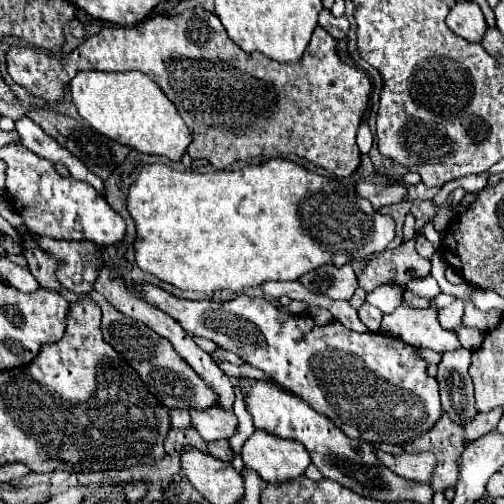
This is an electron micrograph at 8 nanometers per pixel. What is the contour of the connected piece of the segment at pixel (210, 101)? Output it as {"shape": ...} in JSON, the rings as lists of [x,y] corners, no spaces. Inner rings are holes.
{"shape":[[[192,7],[192,9],[186,9],[182,15],[174,15],[174,17],[164,17],[164,15],[158,15],[158,17],[152,17],[152,19],[146,19],[134,27],[104,27],[100,33],[88,37],[80,47],[76,47],[70,55],[62,55],[62,57],[48,57],[46,53],[42,51],[36,51],[36,49],[18,49],[18,47],[10,47],[8,53],[6,53],[6,59],[8,59],[8,73],[10,77],[26,87],[32,95],[36,97],[42,97],[46,101],[60,101],[62,95],[64,95],[64,85],[68,85],[72,81],[72,77],[82,71],[82,69],[98,69],[98,71],[126,71],[126,69],[136,69],[136,71],[142,71],[146,73],[148,77],[152,77],[160,89],[166,93],[166,97],[176,105],[180,117],[184,119],[184,123],[188,125],[190,133],[192,133],[192,143],[188,147],[188,155],[192,159],[208,159],[216,169],[226,169],[230,163],[234,161],[244,161],[244,159],[250,159],[250,157],[260,157],[260,155],[282,155],[282,153],[296,153],[328,171],[332,171],[334,175],[338,177],[350,177],[358,167],[360,167],[360,149],[356,145],[356,131],[358,131],[358,125],[362,121],[362,115],[368,107],[368,99],[370,99],[370,89],[372,89],[372,83],[368,79],[368,75],[364,71],[358,71],[356,67],[344,63],[336,51],[336,39],[324,29],[324,27],[316,27],[314,33],[312,33],[312,41],[304,53],[304,57],[300,59],[300,63],[278,63],[262,53],[244,53],[228,35],[226,35],[226,29],[222,27],[220,19],[214,15],[214,13],[208,13],[204,7]]]}

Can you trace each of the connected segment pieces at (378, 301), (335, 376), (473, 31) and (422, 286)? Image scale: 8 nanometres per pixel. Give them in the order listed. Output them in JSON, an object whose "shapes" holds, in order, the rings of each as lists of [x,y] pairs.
{"shapes":[[[[380,285],[374,289],[374,293],[366,295],[366,301],[374,307],[378,307],[382,313],[390,313],[394,311],[400,301],[402,301],[402,289],[394,287],[394,285]]],[[[130,283],[130,291],[138,291],[152,307],[166,311],[180,327],[196,337],[204,337],[214,341],[218,347],[238,353],[248,365],[264,371],[284,389],[302,397],[312,409],[332,419],[348,437],[362,439],[368,443],[392,443],[404,445],[430,431],[438,419],[442,417],[442,405],[438,397],[438,381],[428,375],[428,363],[416,351],[416,347],[384,335],[384,333],[354,333],[346,329],[340,321],[328,323],[324,327],[314,325],[308,315],[290,315],[280,309],[274,309],[266,303],[264,297],[248,297],[238,295],[236,299],[216,303],[212,299],[206,301],[188,301],[178,299],[164,289],[150,283]]],[[[456,3],[450,9],[446,23],[456,35],[460,35],[472,43],[478,43],[486,31],[484,15],[476,3]]],[[[431,275],[422,279],[410,280],[406,289],[418,296],[428,298],[433,298],[441,292],[437,281]]]]}

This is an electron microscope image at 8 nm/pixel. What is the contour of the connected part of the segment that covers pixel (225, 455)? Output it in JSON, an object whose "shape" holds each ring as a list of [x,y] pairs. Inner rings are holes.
{"shape":[[[218,439],[214,443],[208,443],[208,451],[210,455],[214,455],[216,459],[222,459],[222,461],[230,461],[232,455],[230,455],[230,447],[228,447],[228,441],[226,439]]]}

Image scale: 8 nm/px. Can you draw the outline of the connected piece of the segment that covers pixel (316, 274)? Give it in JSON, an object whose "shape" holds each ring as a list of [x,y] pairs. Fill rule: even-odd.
{"shape":[[[350,263],[342,267],[332,267],[332,265],[318,267],[316,271],[302,275],[302,279],[298,281],[312,293],[322,293],[330,299],[344,299],[344,301],[350,301],[358,287],[356,273]]]}

